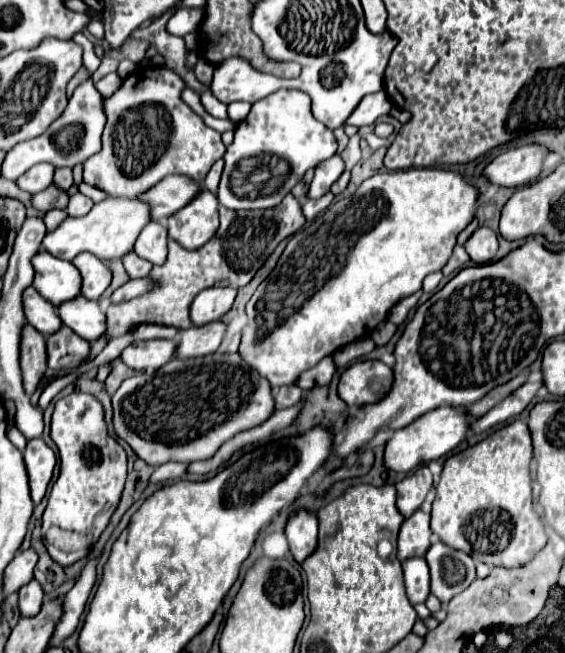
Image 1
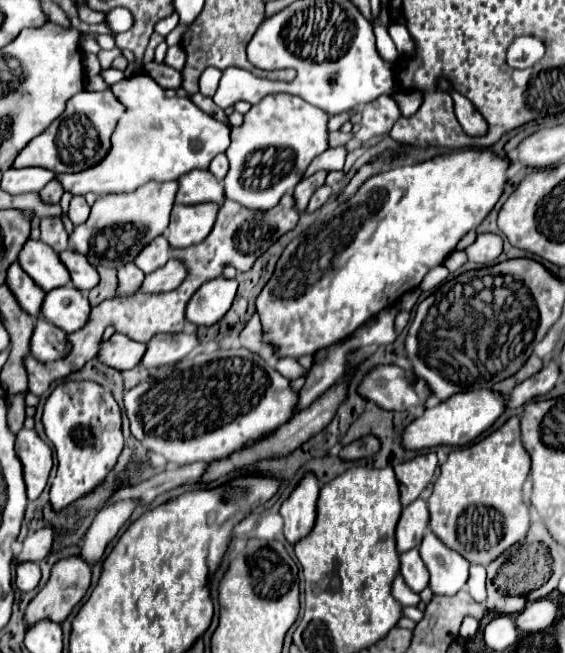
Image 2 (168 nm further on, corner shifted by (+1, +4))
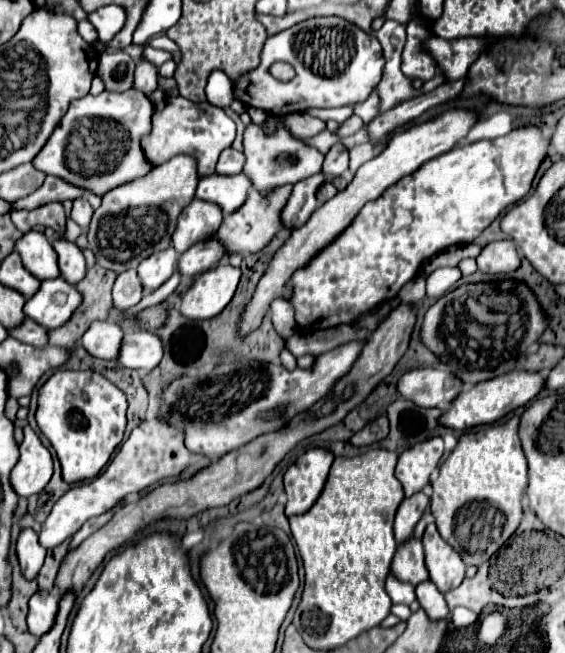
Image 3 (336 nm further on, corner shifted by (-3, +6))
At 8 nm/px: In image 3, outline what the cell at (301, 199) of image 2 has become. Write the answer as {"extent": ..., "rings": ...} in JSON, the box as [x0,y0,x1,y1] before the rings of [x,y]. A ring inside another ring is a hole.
{"extent":[281,174,325,230],"rings":[[[315,174],[315,176],[305,178],[305,180],[295,184],[295,188],[293,188],[293,192],[289,196],[289,202],[281,210],[283,228],[295,230],[295,228],[301,228],[309,220],[309,216],[317,210],[315,192],[323,182],[325,182],[325,176]]]}

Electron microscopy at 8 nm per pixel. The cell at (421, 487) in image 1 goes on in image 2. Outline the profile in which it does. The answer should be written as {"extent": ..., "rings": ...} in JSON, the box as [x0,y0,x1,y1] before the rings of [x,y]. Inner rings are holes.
{"extent":[395,452,437,506],"rings":[[[435,452],[419,454],[411,462],[395,466],[395,476],[399,480],[401,504],[403,506],[409,506],[413,500],[419,498],[419,494],[431,482],[431,476],[433,476],[435,468],[437,468]]]}

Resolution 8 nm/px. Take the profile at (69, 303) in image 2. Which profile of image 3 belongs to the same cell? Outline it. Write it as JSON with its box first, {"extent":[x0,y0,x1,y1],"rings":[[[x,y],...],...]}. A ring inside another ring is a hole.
{"extent":[23,276,81,328],"rings":[[[61,276],[41,280],[37,294],[27,298],[23,312],[43,328],[59,328],[81,304],[81,294]]]}

